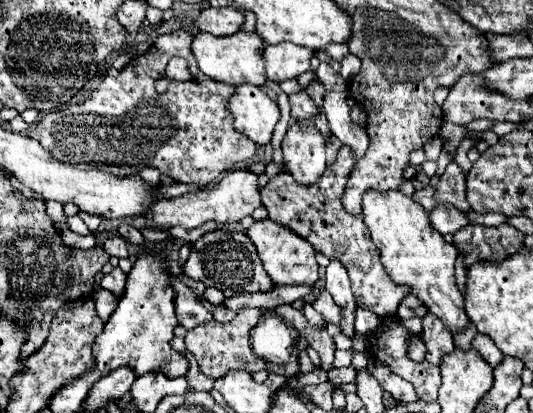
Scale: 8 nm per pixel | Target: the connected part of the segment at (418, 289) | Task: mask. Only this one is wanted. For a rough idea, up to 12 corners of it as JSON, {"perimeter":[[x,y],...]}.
{"perimeter":[[400,190],[362,212],[392,282],[466,330],[458,252]]}

